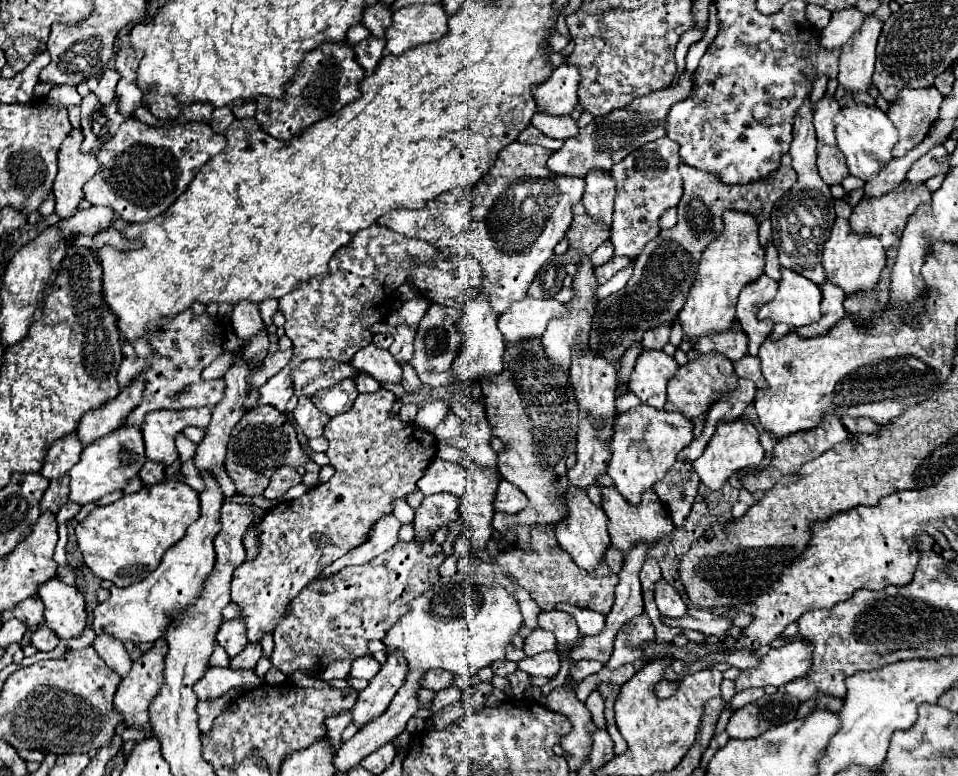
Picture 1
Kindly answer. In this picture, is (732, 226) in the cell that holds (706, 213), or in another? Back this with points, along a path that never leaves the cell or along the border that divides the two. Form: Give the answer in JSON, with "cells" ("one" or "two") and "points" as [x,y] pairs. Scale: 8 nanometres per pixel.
{"cells":"two","points":[[697,270],[705,248],[708,248],[708,245],[715,241],[723,231],[722,215],[724,215],[725,210],[731,209],[748,212],[759,223]]}

